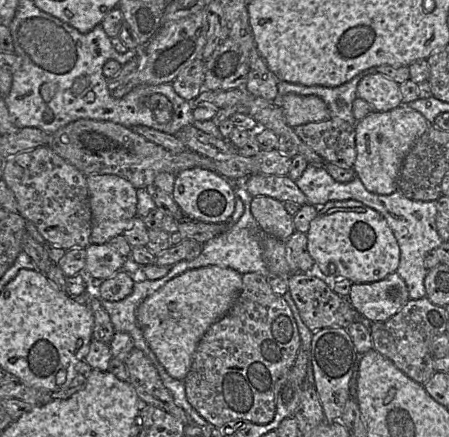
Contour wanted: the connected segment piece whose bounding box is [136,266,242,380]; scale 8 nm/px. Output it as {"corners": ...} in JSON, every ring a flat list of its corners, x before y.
{"corners":[[205,266,175,276,140,303,136,320,143,337,171,377,185,379,199,341,212,324,228,313,241,289,240,273,230,268]]}

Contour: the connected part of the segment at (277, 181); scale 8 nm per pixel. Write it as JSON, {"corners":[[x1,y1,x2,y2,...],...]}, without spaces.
{"corners":[[252,174,243,180,243,186,252,196,269,196,279,202,294,202,299,206,307,204,305,194,287,175]]}

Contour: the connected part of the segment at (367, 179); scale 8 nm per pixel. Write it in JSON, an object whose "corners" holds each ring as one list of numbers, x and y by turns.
{"corners":[[400,105,387,112,373,112,355,124,356,176,371,193,390,195,398,190,398,177,406,155,431,124,418,111]]}

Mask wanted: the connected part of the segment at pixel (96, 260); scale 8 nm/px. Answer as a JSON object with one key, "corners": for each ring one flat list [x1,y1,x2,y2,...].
{"corners":[[90,243,85,249,84,271,94,278,107,279,122,270,125,258,109,244]]}

